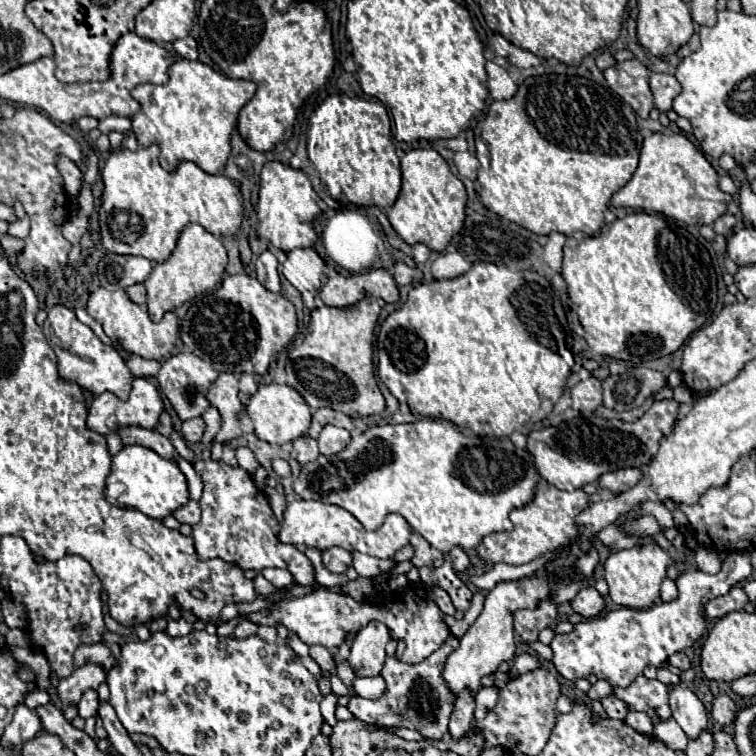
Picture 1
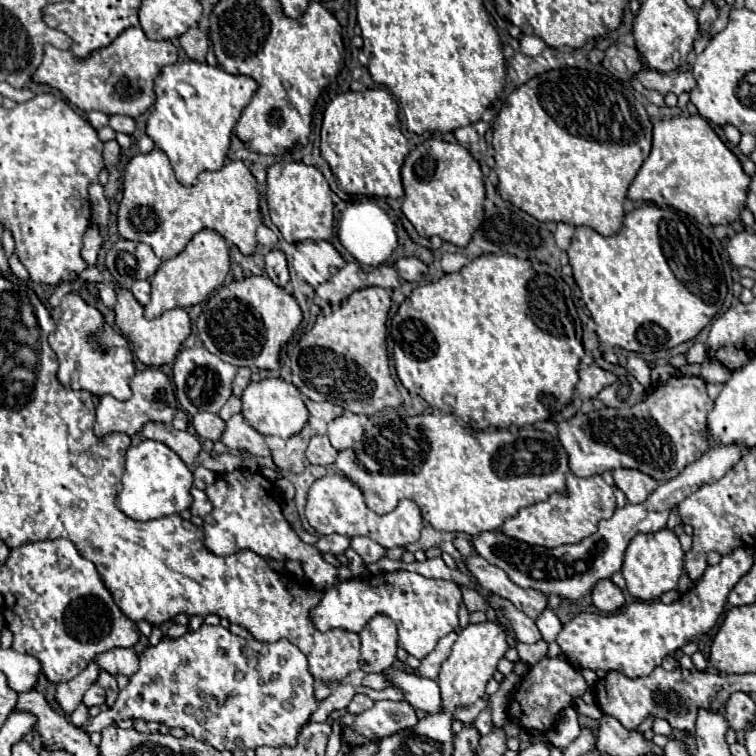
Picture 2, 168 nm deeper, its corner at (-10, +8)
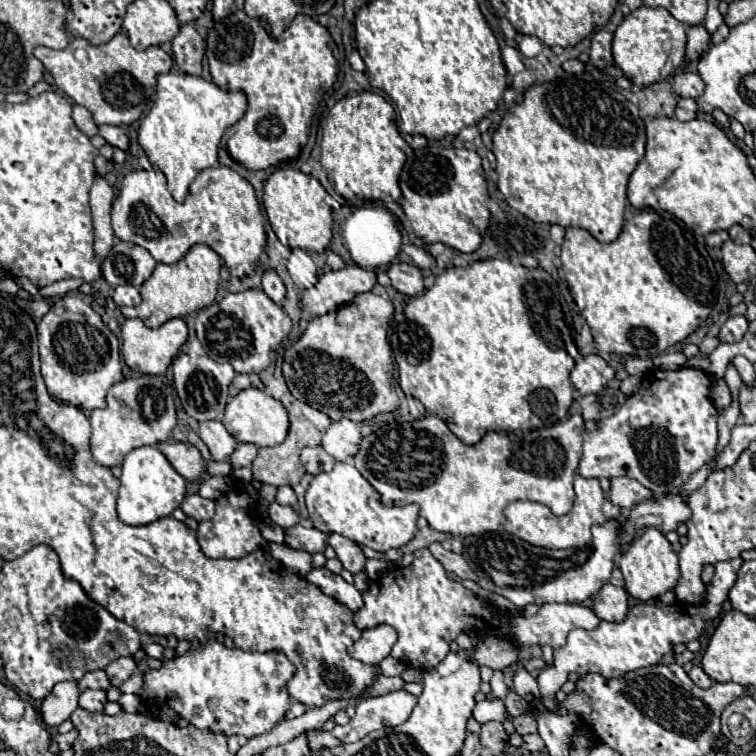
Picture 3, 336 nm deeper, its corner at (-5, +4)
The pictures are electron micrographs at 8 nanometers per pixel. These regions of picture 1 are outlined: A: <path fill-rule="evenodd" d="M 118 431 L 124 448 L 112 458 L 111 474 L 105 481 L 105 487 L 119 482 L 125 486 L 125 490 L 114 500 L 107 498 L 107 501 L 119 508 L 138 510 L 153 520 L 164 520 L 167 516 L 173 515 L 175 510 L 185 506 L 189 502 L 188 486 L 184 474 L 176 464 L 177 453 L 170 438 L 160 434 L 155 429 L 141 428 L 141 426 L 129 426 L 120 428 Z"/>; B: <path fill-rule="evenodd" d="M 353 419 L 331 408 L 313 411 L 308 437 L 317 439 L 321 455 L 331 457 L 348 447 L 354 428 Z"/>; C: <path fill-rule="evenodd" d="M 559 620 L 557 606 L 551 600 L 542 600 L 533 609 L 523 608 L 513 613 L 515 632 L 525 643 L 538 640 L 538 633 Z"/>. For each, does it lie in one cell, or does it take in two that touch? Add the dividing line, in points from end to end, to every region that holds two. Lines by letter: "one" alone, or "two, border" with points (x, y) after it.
A: two, border (124, 446), (134, 443), (143, 445), (174, 461)
B: two, border (350, 431), (333, 423), (328, 423), (319, 432), (317, 439)
C: one

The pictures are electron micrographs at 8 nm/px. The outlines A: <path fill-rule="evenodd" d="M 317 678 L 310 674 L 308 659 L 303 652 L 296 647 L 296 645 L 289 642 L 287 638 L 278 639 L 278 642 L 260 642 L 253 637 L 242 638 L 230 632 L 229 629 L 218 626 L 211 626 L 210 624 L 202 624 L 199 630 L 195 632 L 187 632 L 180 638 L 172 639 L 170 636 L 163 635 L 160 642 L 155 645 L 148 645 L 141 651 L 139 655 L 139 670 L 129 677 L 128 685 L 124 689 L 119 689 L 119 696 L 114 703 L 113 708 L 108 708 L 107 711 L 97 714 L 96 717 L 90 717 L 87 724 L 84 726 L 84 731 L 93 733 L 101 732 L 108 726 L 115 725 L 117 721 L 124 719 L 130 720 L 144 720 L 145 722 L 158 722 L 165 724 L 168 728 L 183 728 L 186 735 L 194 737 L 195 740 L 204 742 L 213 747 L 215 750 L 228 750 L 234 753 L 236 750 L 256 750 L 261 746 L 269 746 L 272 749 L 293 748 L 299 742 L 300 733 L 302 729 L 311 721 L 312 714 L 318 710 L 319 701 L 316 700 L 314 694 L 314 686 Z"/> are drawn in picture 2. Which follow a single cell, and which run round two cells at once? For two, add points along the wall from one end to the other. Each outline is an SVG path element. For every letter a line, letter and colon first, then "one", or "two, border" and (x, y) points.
A: one

